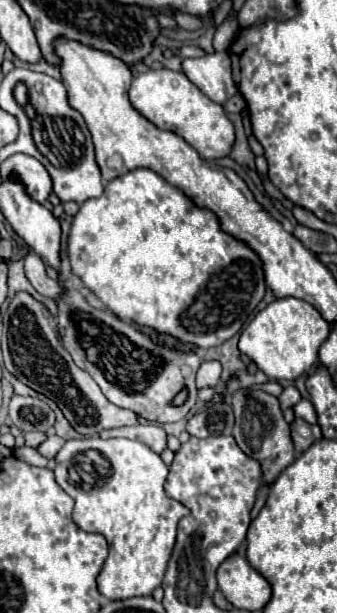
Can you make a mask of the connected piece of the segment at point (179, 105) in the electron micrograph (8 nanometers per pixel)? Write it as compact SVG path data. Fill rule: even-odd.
M149 69L137 75L129 89L131 105L153 125L159 129L177 133L183 137L191 147L197 149L201 159L219 159L231 153L235 141L235 129L225 109L205 97L197 85L193 85L183 71L169 71L169 69Z

